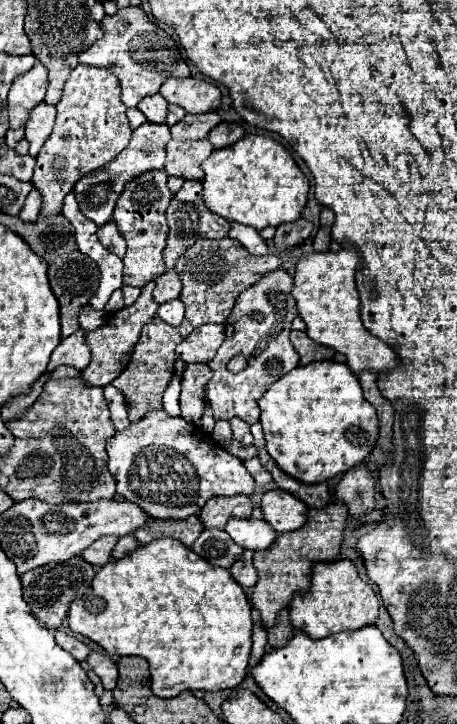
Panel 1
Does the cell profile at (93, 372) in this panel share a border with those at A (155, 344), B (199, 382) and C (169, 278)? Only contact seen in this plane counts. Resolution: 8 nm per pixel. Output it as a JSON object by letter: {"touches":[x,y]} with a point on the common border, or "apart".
{"A":{"touches":[141,331]},"B":"apart","C":{"touches":[152,294]}}

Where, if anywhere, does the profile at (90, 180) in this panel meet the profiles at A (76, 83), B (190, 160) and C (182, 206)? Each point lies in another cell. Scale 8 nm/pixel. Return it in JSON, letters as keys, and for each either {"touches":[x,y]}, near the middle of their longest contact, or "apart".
{"A":{"touches":[105,164]},"B":{"touches":[165,153]},"C":"apart"}

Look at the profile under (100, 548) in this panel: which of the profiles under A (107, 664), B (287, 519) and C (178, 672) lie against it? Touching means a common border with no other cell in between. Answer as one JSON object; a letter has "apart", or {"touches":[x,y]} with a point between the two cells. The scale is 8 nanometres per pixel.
{"A":"apart","B":"apart","C":{"touches":[104,563]}}

